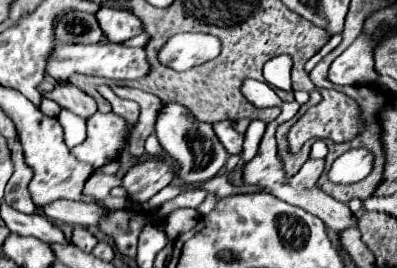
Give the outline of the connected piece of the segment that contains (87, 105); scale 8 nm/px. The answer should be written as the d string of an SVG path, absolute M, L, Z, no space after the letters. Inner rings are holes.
M59 84L57 88L53 88L49 94L45 94L47 98L55 100L59 106L71 110L77 116L87 118L89 114L97 112L95 100L91 96L87 96L85 92L77 90L73 84Z

